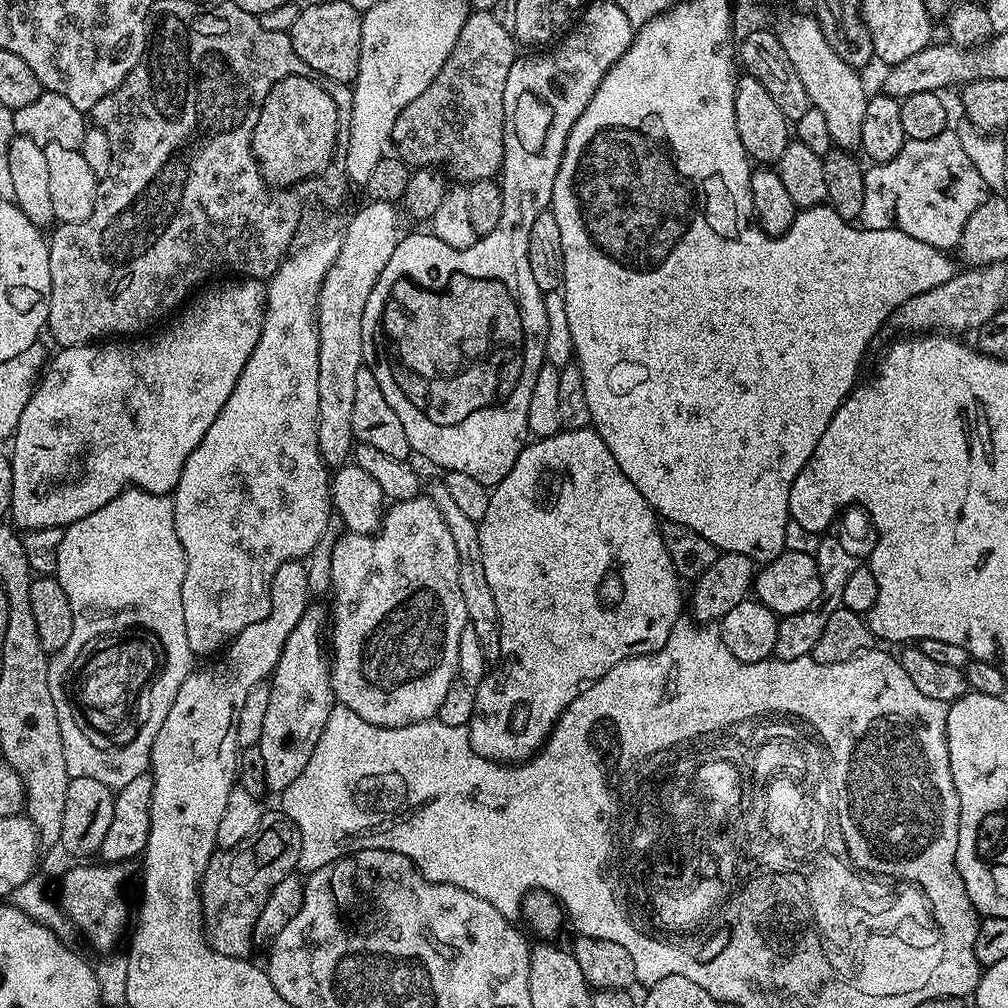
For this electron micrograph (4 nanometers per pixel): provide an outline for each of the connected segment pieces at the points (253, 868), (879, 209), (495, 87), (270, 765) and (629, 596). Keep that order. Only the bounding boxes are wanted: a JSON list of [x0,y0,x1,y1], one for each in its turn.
[[198,811,300,960],[859,130,986,250],[391,11,518,181],[259,606,334,794],[466,426,686,764]]

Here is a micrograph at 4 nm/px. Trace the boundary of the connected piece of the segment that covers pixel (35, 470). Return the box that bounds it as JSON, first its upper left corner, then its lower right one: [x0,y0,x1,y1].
[10,278,266,529]

